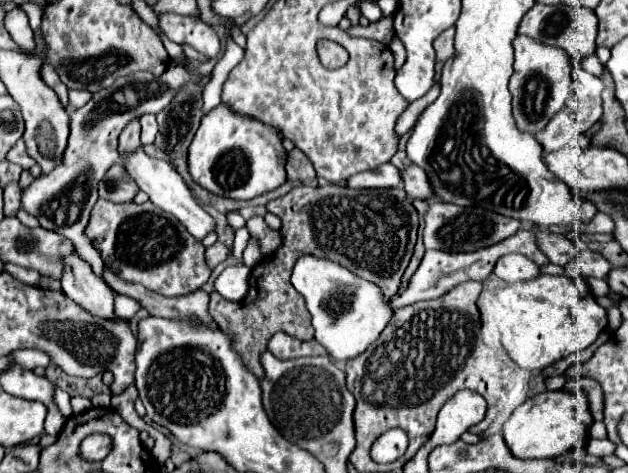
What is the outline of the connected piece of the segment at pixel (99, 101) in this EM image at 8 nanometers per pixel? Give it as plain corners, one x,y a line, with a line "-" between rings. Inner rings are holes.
168,66
166,72
158,78
148,72
136,72
118,78
110,88
96,92
86,106
70,112
70,138
68,138
68,148
64,152
64,162
58,168
54,168
50,174
36,178
22,192
22,208
30,214
38,214
42,228
56,230
58,234
72,240
80,258
84,258
84,262
88,262
100,278
102,278
104,262
98,250
84,236
84,228
88,224
90,210
98,200
98,192
96,192
98,182
112,164
120,162
116,150
118,136
132,118
140,118
142,114
148,112
158,114
160,110
170,106
170,102
176,98
176,90
188,84
188,78
190,72
184,70
182,66

